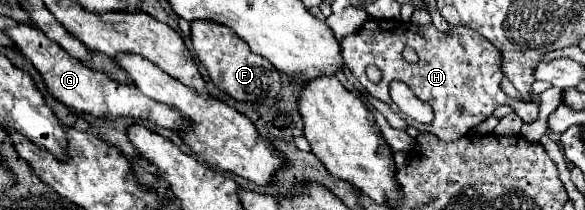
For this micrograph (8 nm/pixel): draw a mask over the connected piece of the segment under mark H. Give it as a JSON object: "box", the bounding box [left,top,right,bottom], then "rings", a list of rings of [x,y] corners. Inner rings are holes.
{"box":[341,20,539,142],"rings":[[[367,20],[359,32],[353,32],[343,38],[341,54],[345,64],[351,68],[353,76],[361,82],[361,86],[373,98],[389,104],[391,110],[397,112],[409,126],[417,128],[419,132],[431,132],[439,136],[441,140],[447,140],[447,142],[459,140],[461,136],[467,134],[467,130],[481,124],[485,118],[493,114],[497,106],[503,106],[503,104],[511,106],[525,124],[531,124],[537,120],[537,112],[539,112],[537,106],[513,100],[507,94],[503,94],[503,90],[499,88],[499,82],[503,78],[499,50],[479,32],[471,32],[469,28],[455,26],[451,28],[449,34],[443,34],[433,24],[415,26],[415,24],[405,24],[401,20]],[[405,46],[411,46],[417,52],[419,56],[417,64],[409,64],[403,58],[401,52]],[[369,64],[379,66],[379,70],[383,72],[383,78],[379,84],[373,84],[367,80],[365,68]],[[393,80],[405,82],[419,100],[431,104],[435,112],[435,118],[431,124],[419,124],[417,120],[399,112],[397,104],[389,96],[389,84]]]}

